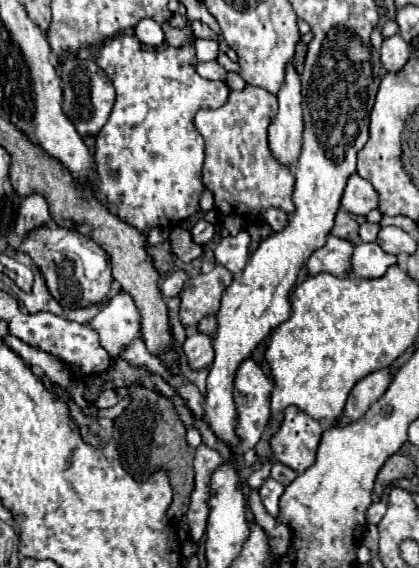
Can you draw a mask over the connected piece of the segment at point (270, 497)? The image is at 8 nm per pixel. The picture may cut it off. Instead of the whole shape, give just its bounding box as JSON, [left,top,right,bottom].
[260,479,284,517]

